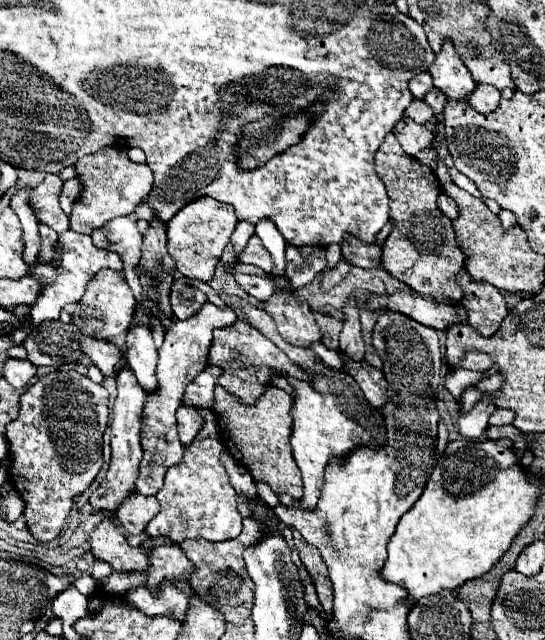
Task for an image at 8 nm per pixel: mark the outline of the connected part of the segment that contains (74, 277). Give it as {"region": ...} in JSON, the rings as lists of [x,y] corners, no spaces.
{"region":[[[67,231],[61,233],[57,239],[63,245],[63,255],[61,255],[61,273],[57,277],[57,281],[45,289],[45,293],[39,297],[39,301],[33,305],[31,309],[31,327],[35,327],[35,323],[43,323],[43,319],[59,319],[59,313],[65,305],[69,303],[77,303],[79,299],[83,299],[85,291],[87,291],[87,283],[91,283],[91,279],[95,279],[95,275],[101,269],[113,269],[113,271],[123,271],[123,261],[119,259],[119,255],[115,255],[113,251],[103,251],[99,247],[95,247],[93,239],[89,235],[81,235],[75,231]]]}

